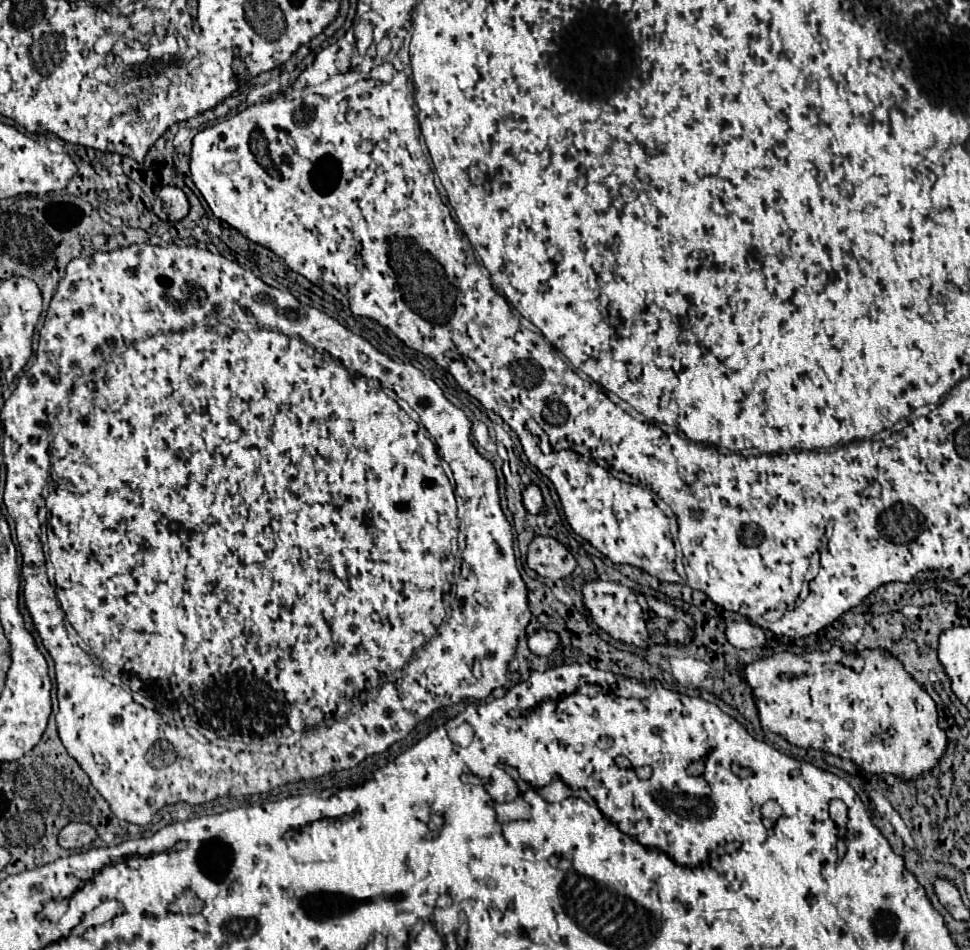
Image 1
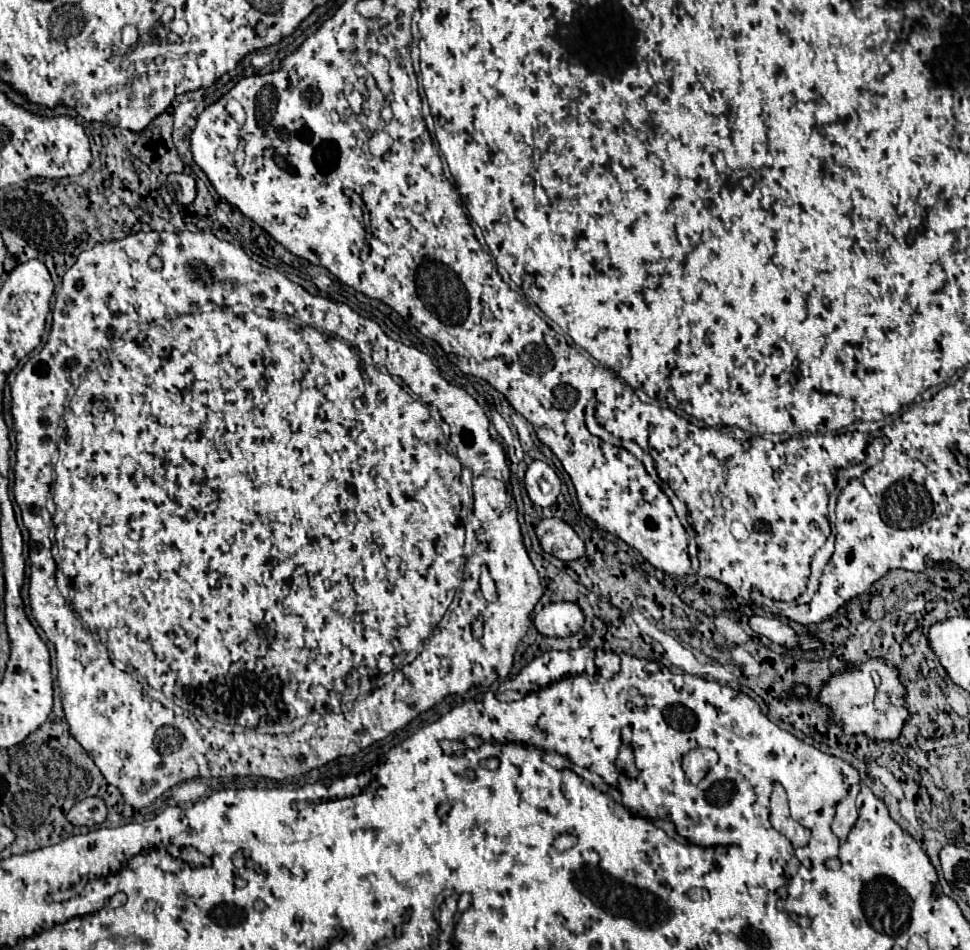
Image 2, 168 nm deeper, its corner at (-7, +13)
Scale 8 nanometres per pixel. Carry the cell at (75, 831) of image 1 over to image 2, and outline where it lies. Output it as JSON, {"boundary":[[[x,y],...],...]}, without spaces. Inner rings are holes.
{"boundary":[[[86,797],[78,801],[70,811],[68,811],[68,821],[72,825],[84,825],[84,827],[96,827],[102,825],[106,819],[106,805],[100,797]]]}

